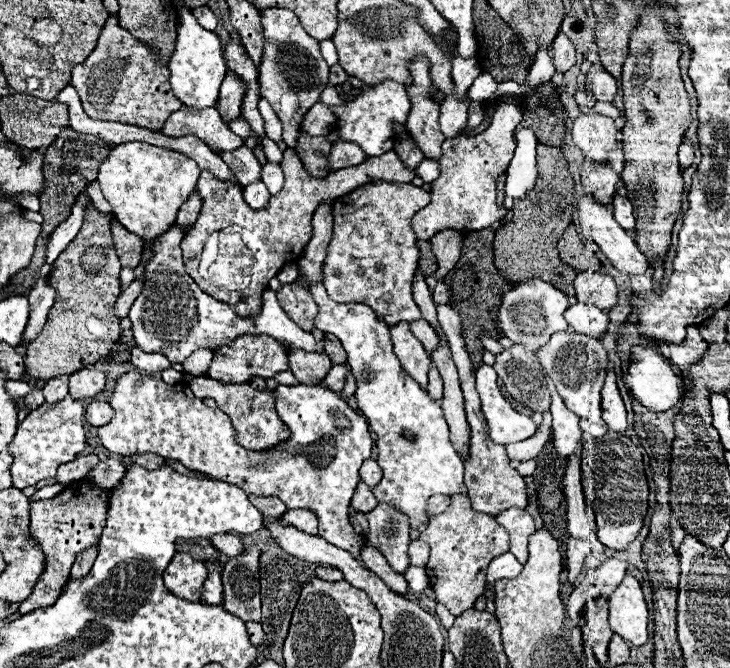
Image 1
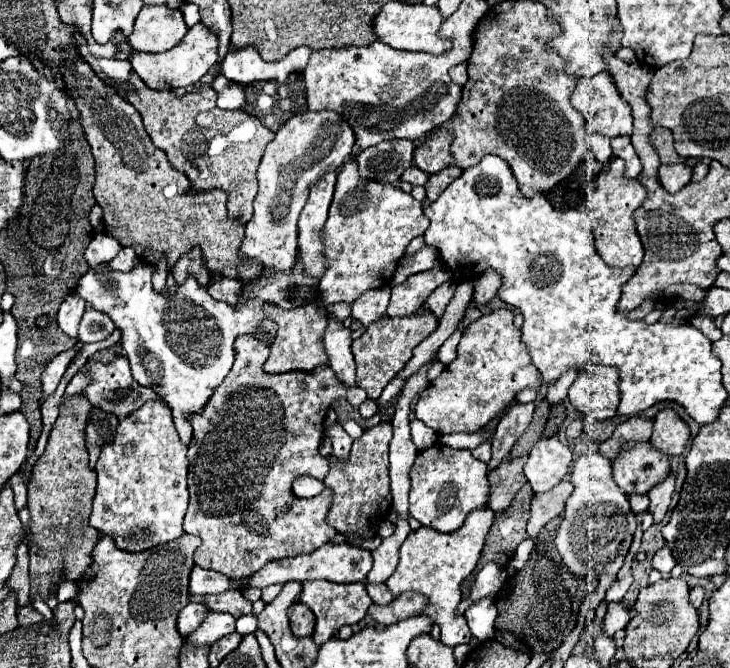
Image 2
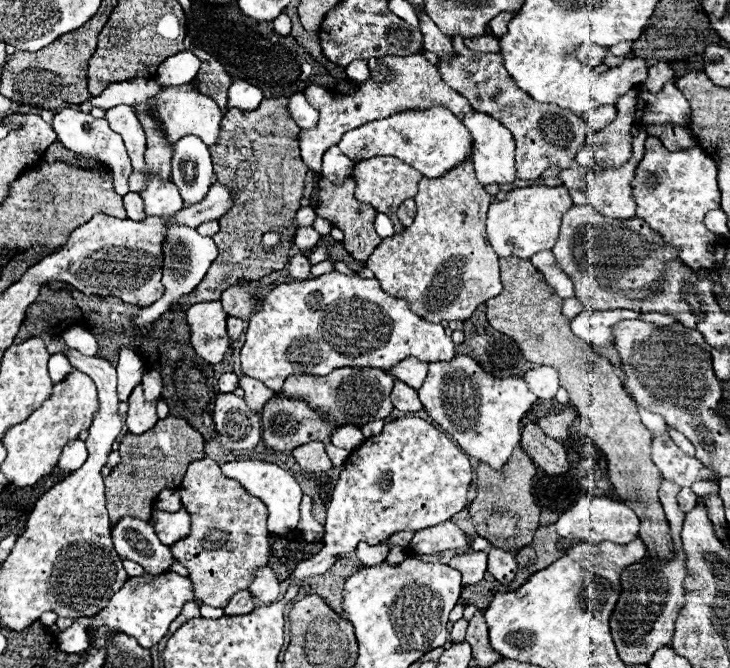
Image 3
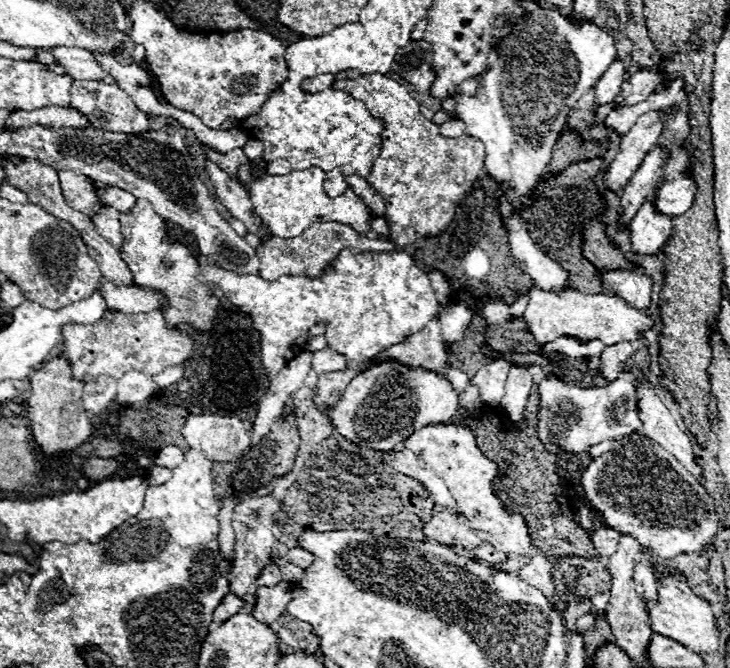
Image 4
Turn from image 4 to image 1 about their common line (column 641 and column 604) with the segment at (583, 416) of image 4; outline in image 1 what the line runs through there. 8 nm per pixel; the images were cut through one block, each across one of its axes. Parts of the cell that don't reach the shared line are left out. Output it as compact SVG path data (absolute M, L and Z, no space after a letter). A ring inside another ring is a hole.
M556 332L546 346L534 352L538 360L542 362L544 370L550 374L558 394L562 396L564 404L578 414L580 418L588 420L596 426L606 426L602 418L602 384L606 378L606 350L600 340L594 340L590 336L572 334L572 332Z

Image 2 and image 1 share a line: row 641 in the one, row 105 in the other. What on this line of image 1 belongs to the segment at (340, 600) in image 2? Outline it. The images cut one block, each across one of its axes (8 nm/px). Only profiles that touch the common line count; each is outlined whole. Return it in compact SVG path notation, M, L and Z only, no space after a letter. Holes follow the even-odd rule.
M316 102L304 118L304 130L312 136L326 136L334 128L334 124L336 124L336 116L322 102Z

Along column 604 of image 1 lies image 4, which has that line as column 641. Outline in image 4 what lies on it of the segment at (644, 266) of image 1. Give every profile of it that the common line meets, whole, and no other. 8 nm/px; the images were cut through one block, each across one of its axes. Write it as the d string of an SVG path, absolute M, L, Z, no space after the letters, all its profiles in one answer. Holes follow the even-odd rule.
M650 196L630 222L630 246L634 254L656 254L668 240L672 218L654 214L654 196Z

